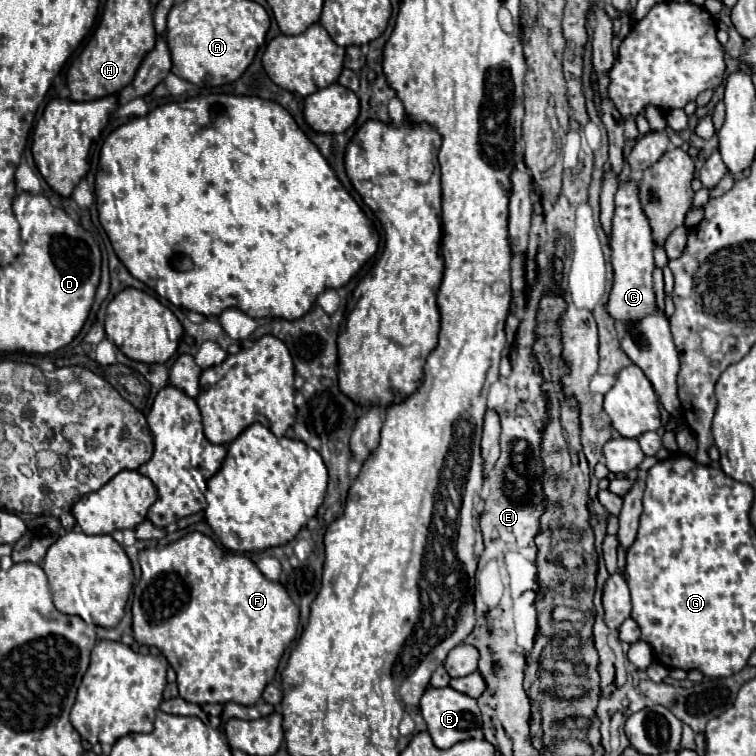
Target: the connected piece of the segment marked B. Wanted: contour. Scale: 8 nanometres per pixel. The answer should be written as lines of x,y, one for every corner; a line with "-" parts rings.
444,686
444,688
426,688
422,700
420,700
420,712
428,724
428,732
438,748
450,748
452,744
468,738
484,738
482,736
482,716
480,708
474,698

